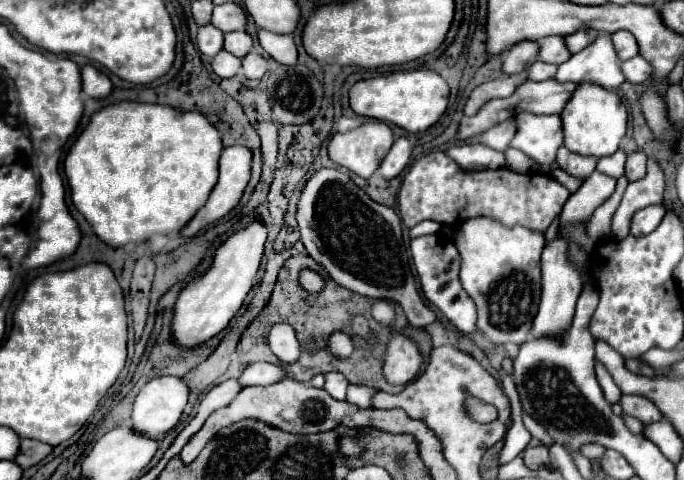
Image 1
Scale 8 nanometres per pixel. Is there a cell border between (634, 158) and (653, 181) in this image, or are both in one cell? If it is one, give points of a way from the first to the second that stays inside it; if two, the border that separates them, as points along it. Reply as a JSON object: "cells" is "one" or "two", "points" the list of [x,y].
{"cells":"two","points":[[630,182],[638,181],[639,179],[642,179],[645,176],[648,158]]}

